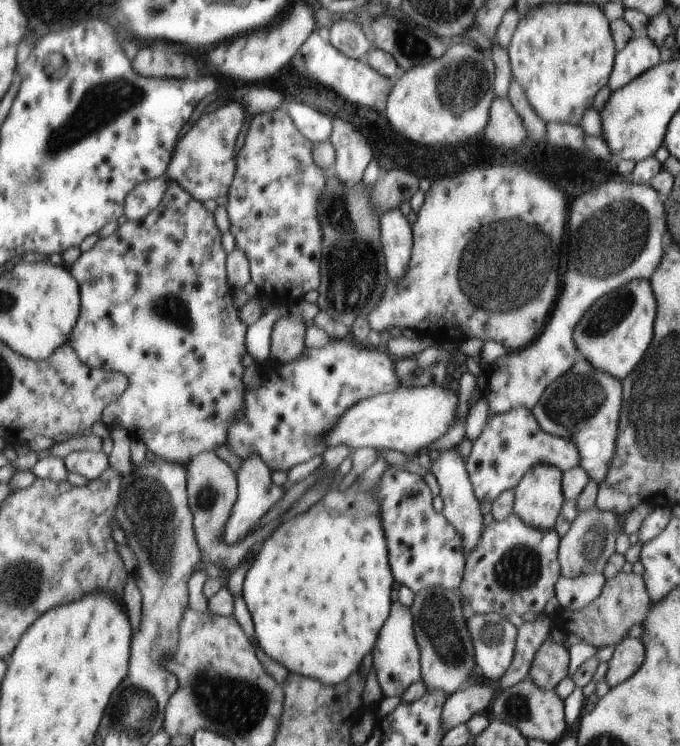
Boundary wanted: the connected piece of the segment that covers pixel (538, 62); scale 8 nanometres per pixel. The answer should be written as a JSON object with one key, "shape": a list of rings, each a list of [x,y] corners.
{"shape":[[[548,2],[530,9],[519,18],[507,51],[512,77],[520,83],[528,102],[546,123],[578,123],[586,135],[602,136],[600,114],[592,108],[592,102],[596,92],[608,84],[617,50],[609,20],[596,4]]]}

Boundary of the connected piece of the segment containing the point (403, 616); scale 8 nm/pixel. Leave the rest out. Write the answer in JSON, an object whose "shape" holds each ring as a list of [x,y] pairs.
{"shape":[[[398,600],[392,604],[391,608],[371,650],[373,669],[376,671],[376,680],[380,690],[383,691],[383,697],[402,696],[413,682],[421,679],[421,652],[413,631],[411,610],[400,604]]]}

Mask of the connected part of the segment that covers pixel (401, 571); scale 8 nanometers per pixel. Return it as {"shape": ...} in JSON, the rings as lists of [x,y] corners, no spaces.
{"shape":[[[386,468],[374,497],[381,504],[388,558],[395,581],[410,587],[415,593],[436,587],[456,591],[466,564],[463,540],[449,520],[432,507],[432,492],[424,479],[408,471]]]}

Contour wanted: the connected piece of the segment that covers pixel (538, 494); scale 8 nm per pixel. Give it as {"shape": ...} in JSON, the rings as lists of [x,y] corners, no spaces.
{"shape":[[[541,462],[531,466],[515,486],[515,498],[513,512],[516,513],[524,523],[545,530],[554,529],[554,524],[565,498],[561,480],[563,472],[552,463]]]}

